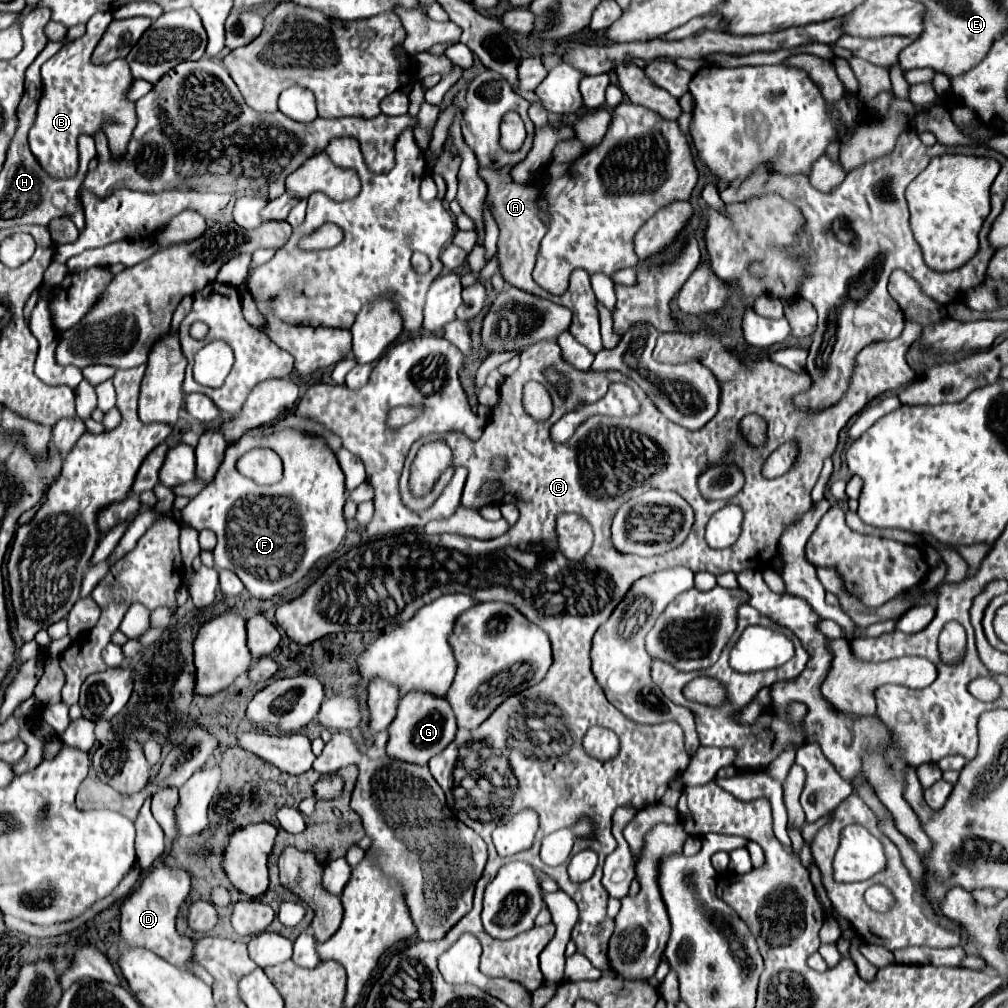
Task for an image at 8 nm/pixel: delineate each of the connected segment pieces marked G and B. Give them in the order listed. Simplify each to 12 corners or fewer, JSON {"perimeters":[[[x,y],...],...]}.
{"perimeters":[[[411,690],[387,754],[427,764],[457,732],[451,704]],[[111,12],[41,66],[29,146],[53,180],[79,168],[77,138],[133,132],[125,60],[93,64]]]}

